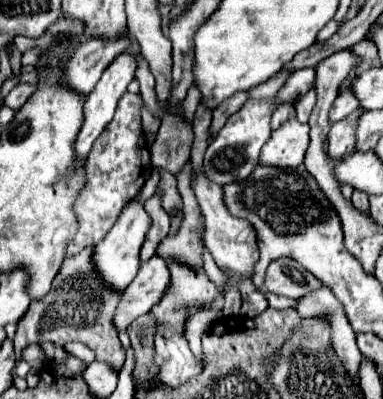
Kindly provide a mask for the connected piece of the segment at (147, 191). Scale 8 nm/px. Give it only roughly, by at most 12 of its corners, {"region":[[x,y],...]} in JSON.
{"region":[[156,169],[144,183],[140,195],[140,203],[146,203],[154,191],[156,191],[156,183],[158,183],[158,175]]}

